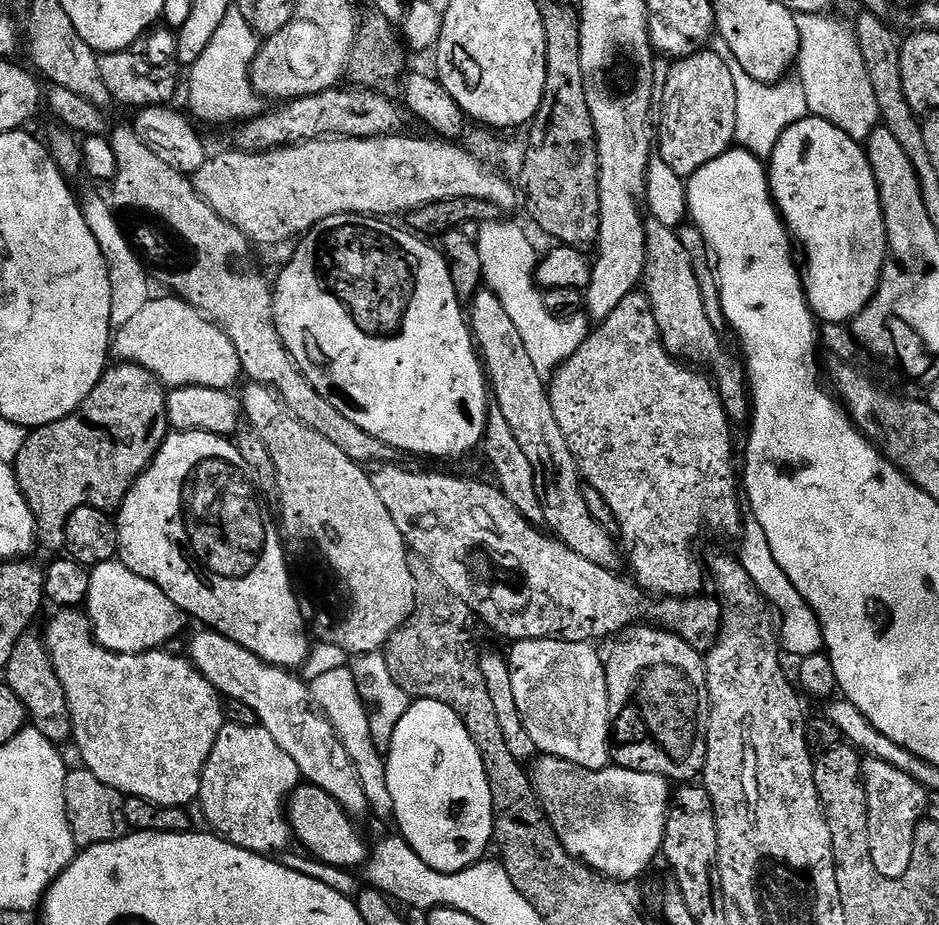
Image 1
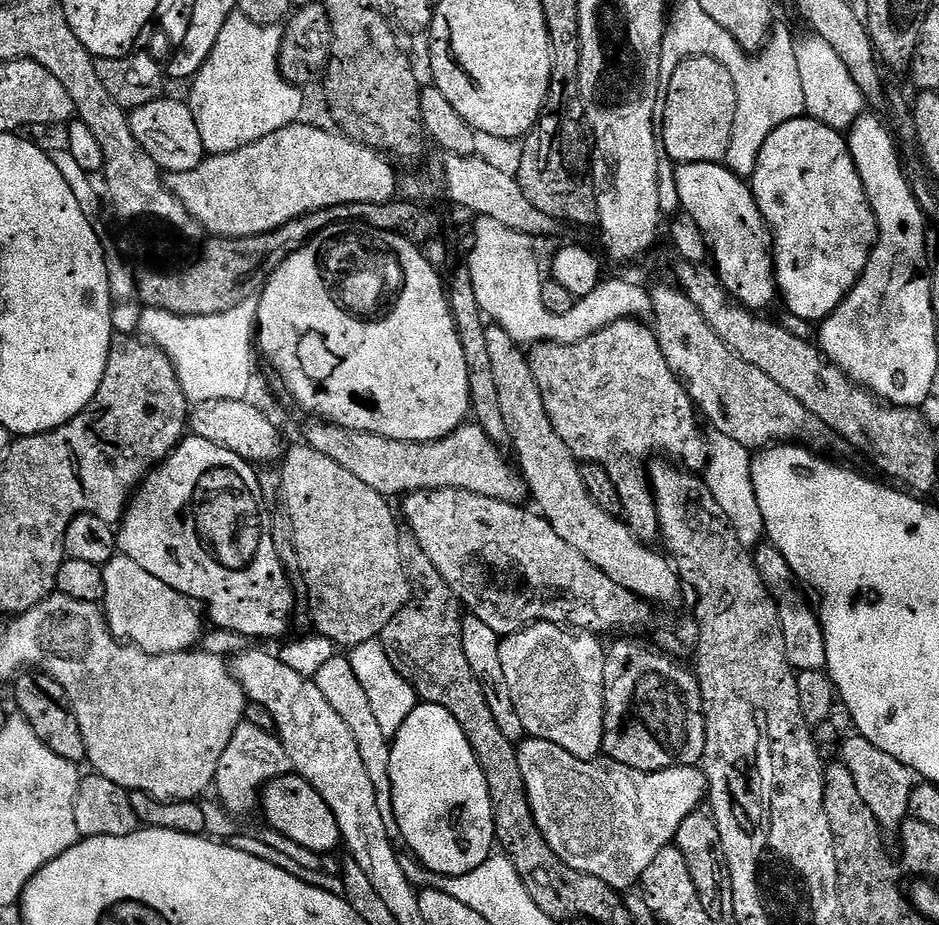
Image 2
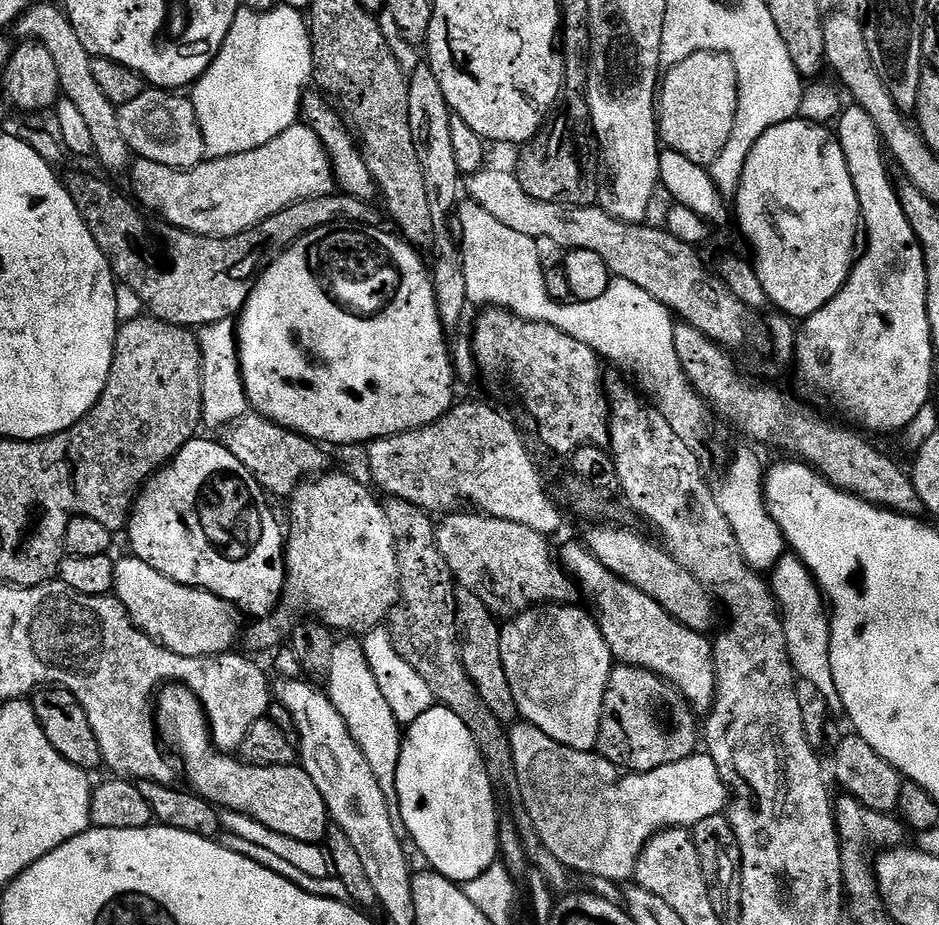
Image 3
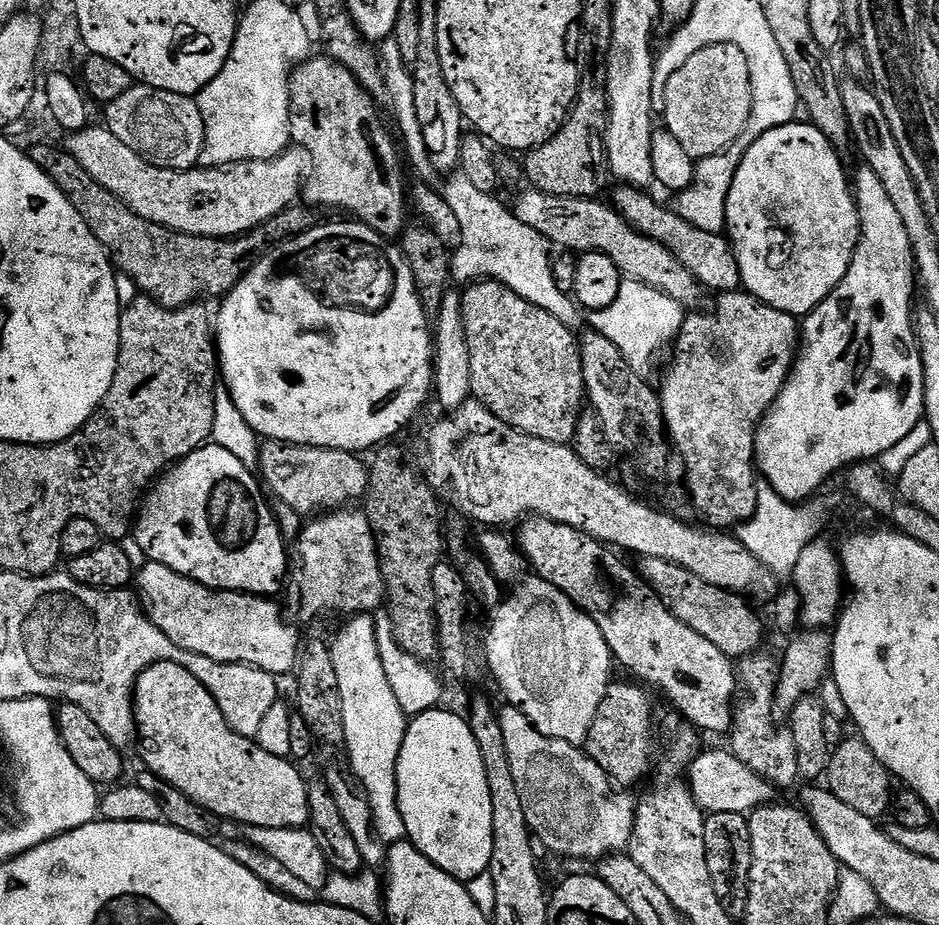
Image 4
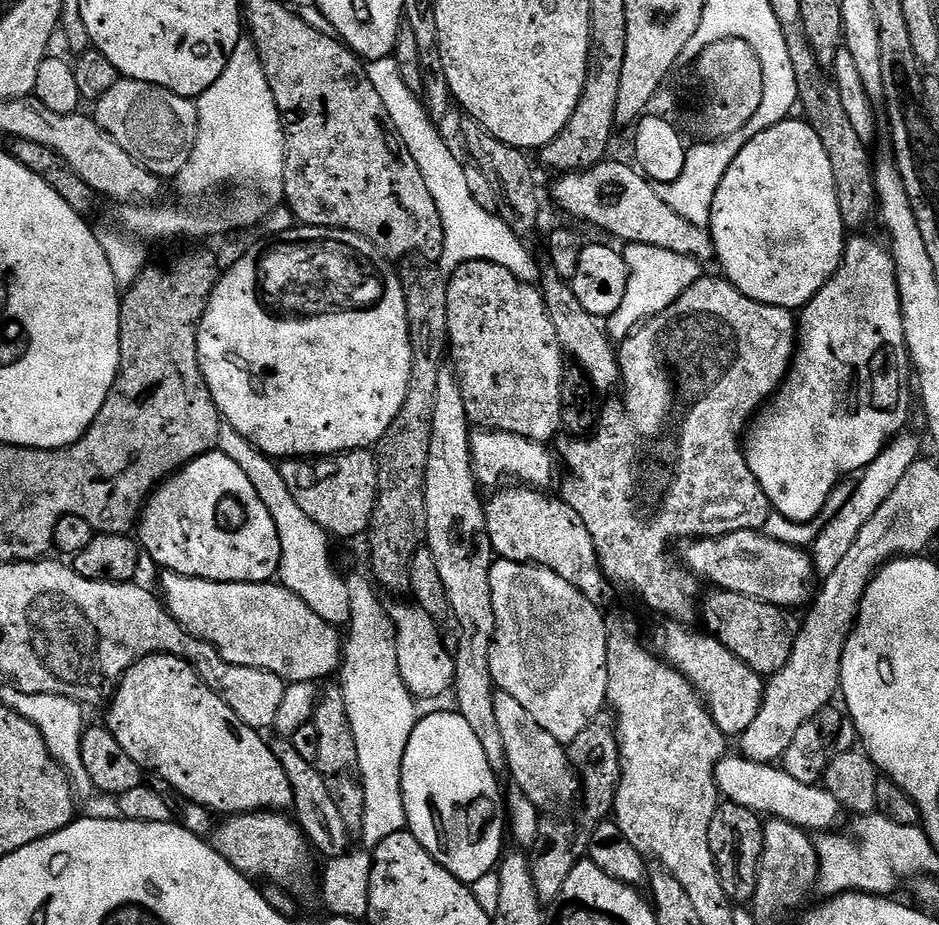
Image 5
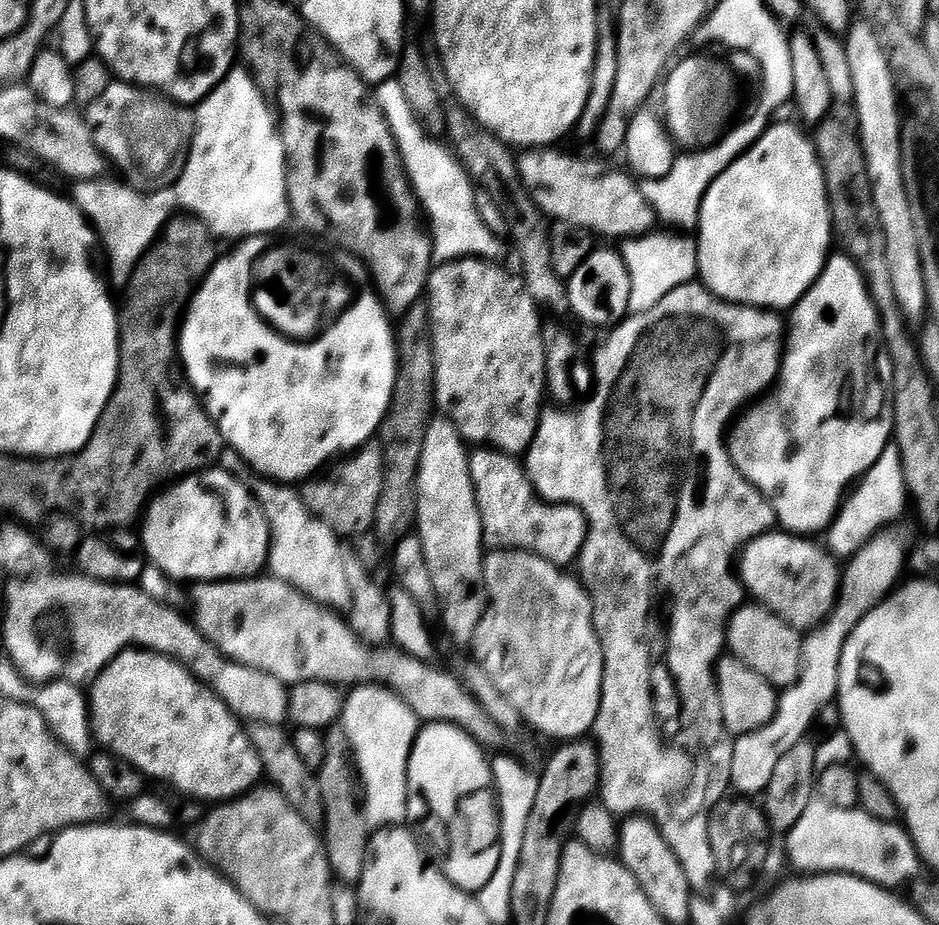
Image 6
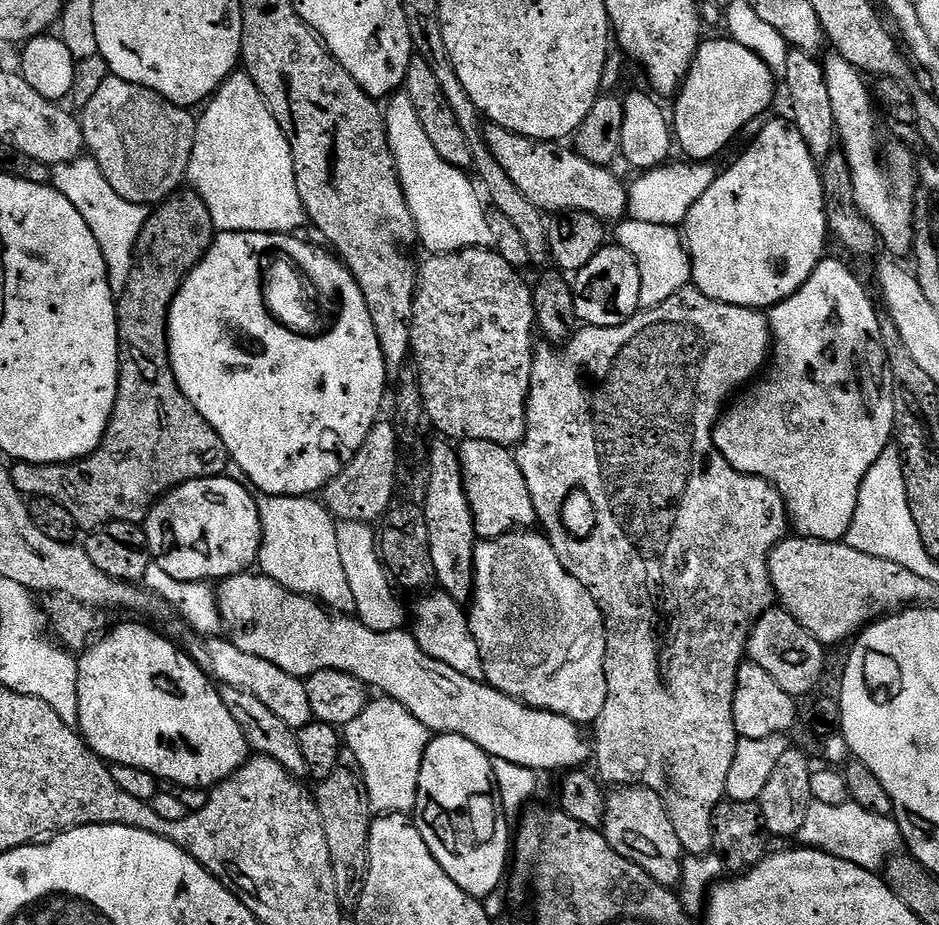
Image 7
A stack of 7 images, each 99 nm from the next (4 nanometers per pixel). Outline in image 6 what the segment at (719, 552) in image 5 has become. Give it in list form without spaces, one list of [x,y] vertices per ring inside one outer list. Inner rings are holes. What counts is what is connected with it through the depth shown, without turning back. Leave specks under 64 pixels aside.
[[[783,530],[767,532],[751,540],[738,560],[738,575],[746,589],[747,595],[757,604],[762,604],[780,616],[792,628],[797,630],[815,630],[827,620],[840,594],[842,568],[837,557],[833,556],[827,547],[815,544],[815,539],[805,538]]]

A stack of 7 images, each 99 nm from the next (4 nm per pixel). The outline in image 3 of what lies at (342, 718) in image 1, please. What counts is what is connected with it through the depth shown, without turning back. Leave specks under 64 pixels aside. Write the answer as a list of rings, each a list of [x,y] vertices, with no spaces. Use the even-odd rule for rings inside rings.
[[[340,638],[335,641],[326,677],[328,697],[331,698],[338,714],[342,714],[354,742],[358,742],[362,754],[366,754],[366,762],[370,762],[370,770],[374,770],[378,786],[382,786],[386,810],[390,810],[390,822],[394,822],[394,834],[403,837],[404,823],[396,793],[396,770],[402,743],[402,725],[394,718],[386,698],[382,698],[382,690],[378,690],[378,682],[374,682],[374,674],[366,662],[364,646],[359,639]]]

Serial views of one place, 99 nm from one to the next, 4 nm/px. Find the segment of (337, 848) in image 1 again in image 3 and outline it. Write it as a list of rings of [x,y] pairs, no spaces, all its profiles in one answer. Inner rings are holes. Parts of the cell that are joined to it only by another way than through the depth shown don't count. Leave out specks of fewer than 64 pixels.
[[[184,684],[163,685],[154,697],[154,719],[159,739],[180,755],[191,791],[216,805],[217,809],[248,815],[277,834],[299,842],[319,845],[330,827],[328,807],[318,794],[310,774],[299,763],[250,764],[219,751],[208,731],[208,717],[200,699]]]

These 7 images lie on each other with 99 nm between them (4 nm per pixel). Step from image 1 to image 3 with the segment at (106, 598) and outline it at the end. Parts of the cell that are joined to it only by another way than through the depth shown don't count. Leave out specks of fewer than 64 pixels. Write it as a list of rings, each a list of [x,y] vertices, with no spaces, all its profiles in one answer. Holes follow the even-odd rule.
[[[131,554],[125,556],[125,560],[122,558],[116,560],[113,589],[116,599],[122,602],[122,606],[126,606],[128,616],[137,628],[142,629],[157,644],[169,648],[174,654],[182,654],[186,658],[219,656],[233,651],[232,643],[235,640],[237,643],[242,632],[241,617],[238,615],[237,609],[214,594],[203,592],[200,588],[182,586],[178,582],[166,578],[166,574],[158,574],[158,570],[146,566],[146,562],[142,562],[136,556]]]

